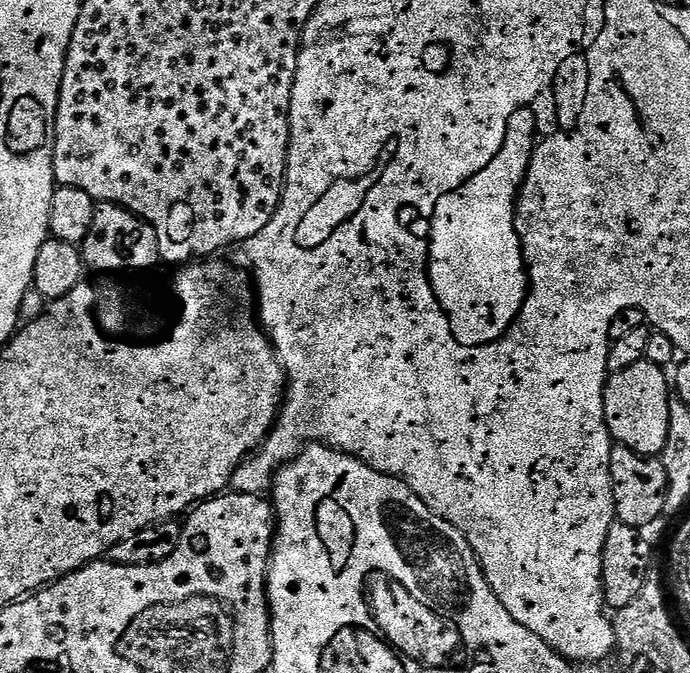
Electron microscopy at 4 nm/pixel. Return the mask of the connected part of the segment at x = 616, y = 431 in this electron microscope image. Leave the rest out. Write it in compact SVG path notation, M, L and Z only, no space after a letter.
M645 358L634 362L634 366L626 366L626 370L611 373L608 376L608 385L604 388L606 422L613 441L616 444L625 444L630 450L643 456L659 457L670 434L674 400L670 395L669 377L667 380L664 372L661 365L651 364Z

